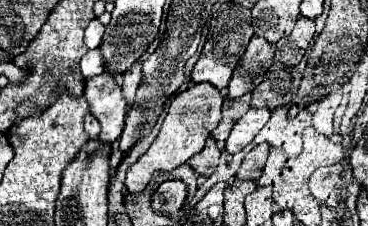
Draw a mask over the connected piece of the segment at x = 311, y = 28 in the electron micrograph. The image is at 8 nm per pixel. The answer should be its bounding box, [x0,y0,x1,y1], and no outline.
[275,17,315,67]

